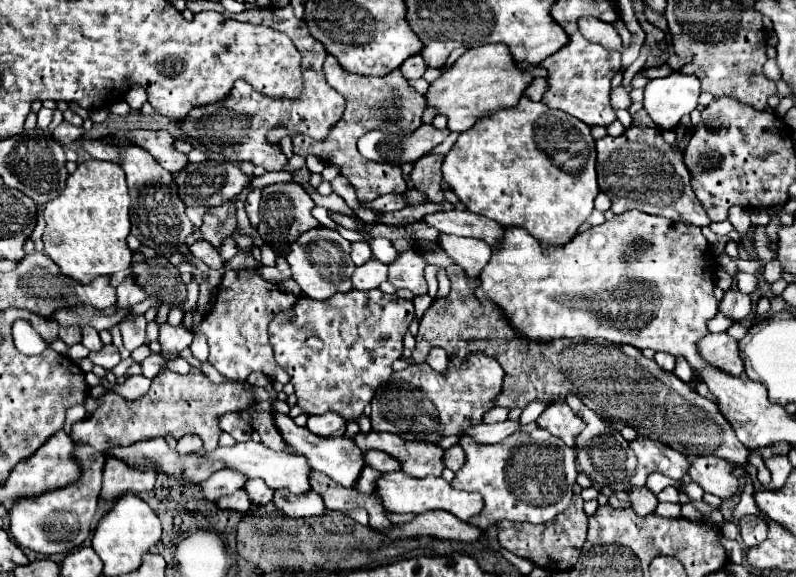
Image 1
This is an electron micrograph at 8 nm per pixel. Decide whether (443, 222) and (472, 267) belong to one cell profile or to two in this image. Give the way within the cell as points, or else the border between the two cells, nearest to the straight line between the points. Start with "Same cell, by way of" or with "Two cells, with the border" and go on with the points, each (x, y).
Two cells, with the border (439, 232), (456, 235), (459, 237), (480, 239), (480, 241), (485, 241), (492, 248), (492, 251)

